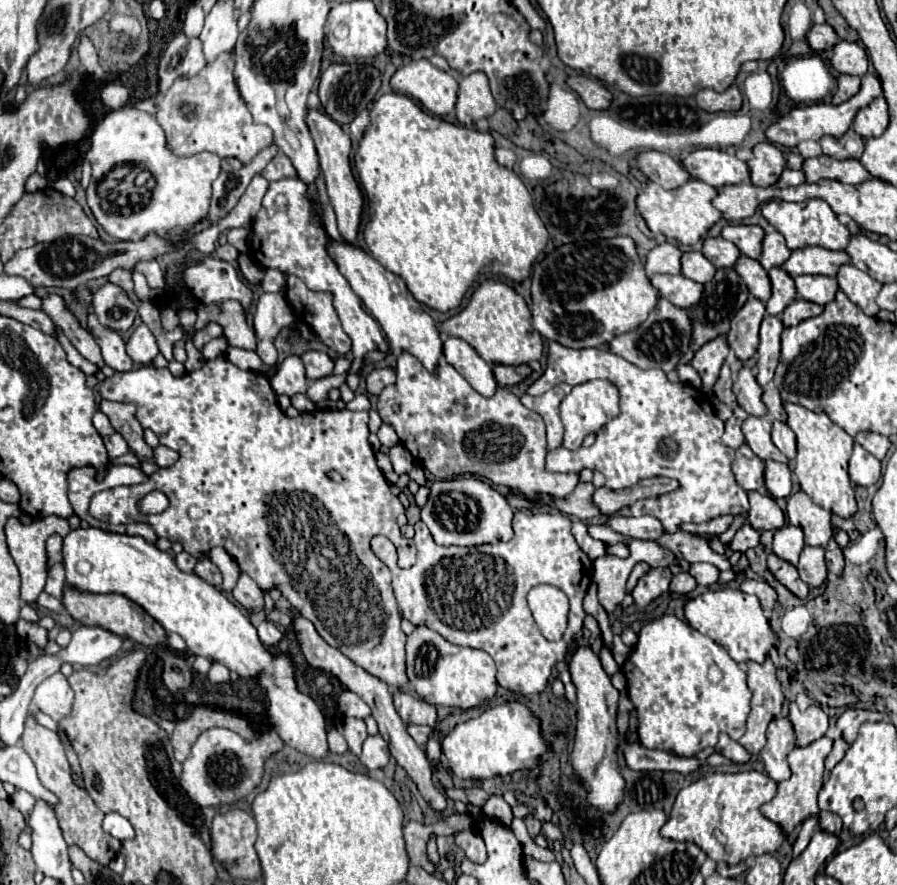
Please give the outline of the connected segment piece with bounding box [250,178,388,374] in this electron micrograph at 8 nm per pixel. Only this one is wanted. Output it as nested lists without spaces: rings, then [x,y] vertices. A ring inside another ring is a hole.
[[[300,178],[276,180],[268,186],[268,192],[262,200],[262,210],[256,214],[252,226],[252,248],[250,256],[264,268],[280,270],[282,274],[294,274],[306,282],[310,290],[330,292],[334,308],[342,320],[344,332],[352,340],[352,368],[350,372],[360,372],[362,358],[370,350],[388,352],[388,342],[382,336],[378,322],[364,310],[360,298],[352,292],[348,280],[338,272],[336,262],[328,254],[330,238],[324,230],[322,216],[314,210],[314,204],[308,196],[308,186]]]

